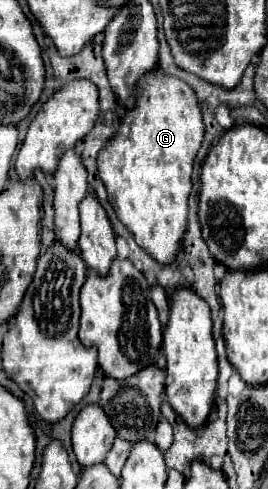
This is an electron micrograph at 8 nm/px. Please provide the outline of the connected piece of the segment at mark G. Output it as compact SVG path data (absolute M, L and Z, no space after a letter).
M150 70L144 74L142 94L136 96L136 104L126 110L116 136L98 154L98 176L108 190L118 220L162 264L176 258L186 232L192 164L202 136L202 112L194 90L184 80Z

